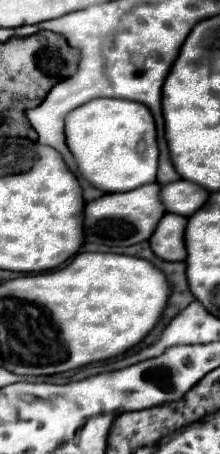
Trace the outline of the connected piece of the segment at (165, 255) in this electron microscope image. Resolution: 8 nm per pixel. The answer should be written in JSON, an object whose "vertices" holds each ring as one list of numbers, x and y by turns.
{"vertices":[[164,214,160,218,160,224,156,226,156,232,152,234,150,248,152,252,168,262,178,262,186,258,186,248,184,248,184,228,186,228,186,218,176,216,176,214]]}

